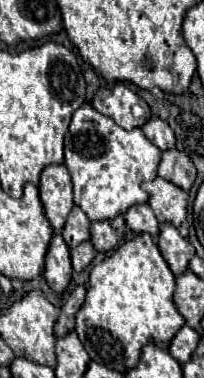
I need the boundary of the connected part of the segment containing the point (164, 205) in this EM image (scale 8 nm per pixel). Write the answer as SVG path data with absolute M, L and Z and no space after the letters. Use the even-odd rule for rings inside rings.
M156 178L152 182L144 182L142 188L150 194L150 206L158 218L160 224L170 222L174 226L180 226L188 218L188 194L182 188L176 188L176 184Z

